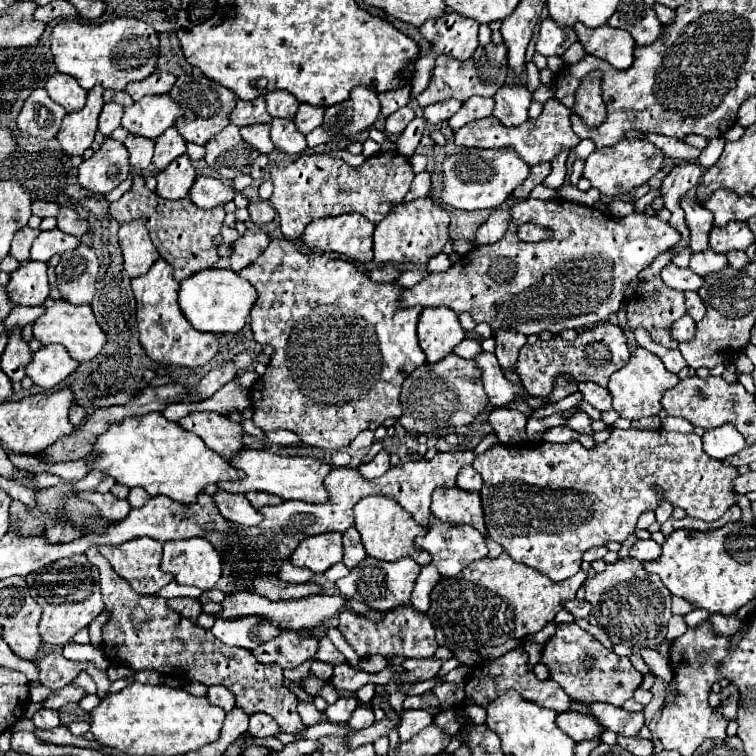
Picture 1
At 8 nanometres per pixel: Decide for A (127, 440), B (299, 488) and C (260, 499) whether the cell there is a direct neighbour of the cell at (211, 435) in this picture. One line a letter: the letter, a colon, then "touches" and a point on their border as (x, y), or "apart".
A: touches (202, 440)
B: touches (237, 454)
C: apart

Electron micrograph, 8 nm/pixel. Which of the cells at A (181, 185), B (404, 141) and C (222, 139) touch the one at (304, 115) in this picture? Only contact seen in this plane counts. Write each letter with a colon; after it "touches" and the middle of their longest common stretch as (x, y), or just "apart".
A: apart
B: apart
C: apart

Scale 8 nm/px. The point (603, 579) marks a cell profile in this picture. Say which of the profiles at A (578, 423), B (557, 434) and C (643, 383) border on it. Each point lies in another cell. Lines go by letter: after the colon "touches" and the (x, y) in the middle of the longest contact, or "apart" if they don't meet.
A: apart
B: apart
C: apart

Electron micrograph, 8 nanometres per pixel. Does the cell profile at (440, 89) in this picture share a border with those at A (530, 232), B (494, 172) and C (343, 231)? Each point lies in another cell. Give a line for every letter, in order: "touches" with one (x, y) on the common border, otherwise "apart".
A: apart
B: apart
C: apart

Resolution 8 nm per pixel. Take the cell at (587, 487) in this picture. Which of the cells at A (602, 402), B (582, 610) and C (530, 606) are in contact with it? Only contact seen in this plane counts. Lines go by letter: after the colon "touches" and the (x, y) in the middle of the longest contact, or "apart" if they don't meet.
A: apart
B: apart
C: touches (537, 569)

